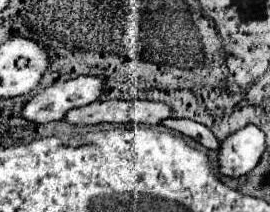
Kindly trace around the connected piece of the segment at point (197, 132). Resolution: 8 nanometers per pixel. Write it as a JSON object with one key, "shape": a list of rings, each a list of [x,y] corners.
{"shape":[[[169,117],[169,119],[163,119],[161,125],[167,127],[167,129],[173,129],[173,131],[179,131],[179,133],[183,133],[187,137],[193,137],[197,143],[201,143],[203,147],[207,147],[211,151],[219,149],[217,137],[211,133],[211,129],[207,129],[201,123],[195,123],[191,119],[175,119],[175,117]]]}

